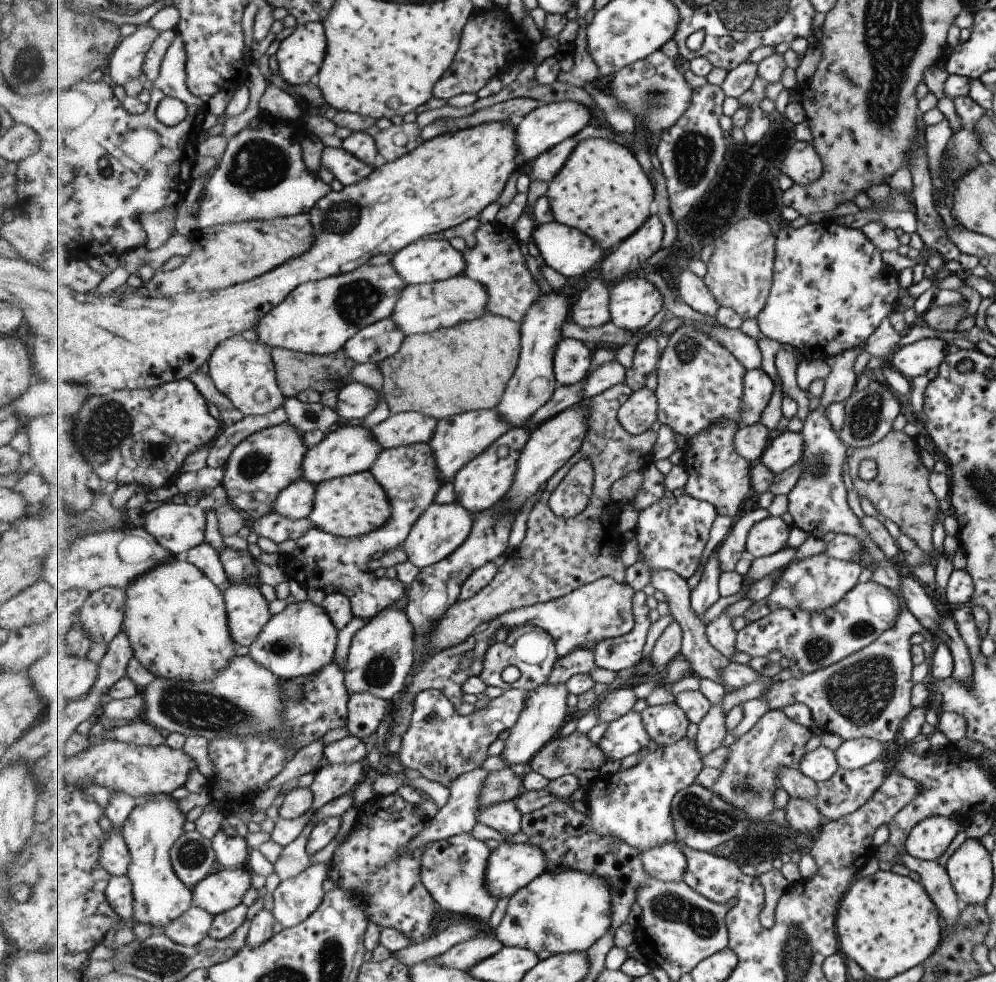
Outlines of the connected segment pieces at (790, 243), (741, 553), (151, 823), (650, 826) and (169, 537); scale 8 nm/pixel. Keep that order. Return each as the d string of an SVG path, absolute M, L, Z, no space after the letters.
M832 222L807 223L793 228L786 223L777 230L774 286L766 307L756 318L761 335L790 344L804 360L826 360L864 344L879 323L897 306L897 273L880 257L861 229Z
M758 508L745 513L726 534L717 547L717 554L722 564L722 569L727 572L735 570L737 562L747 555L746 544L749 531L755 523L761 522L770 516L768 509Z
M147 795L133 809L124 822L123 834L132 854L127 876L134 888L134 913L132 923L150 924L160 932L185 915L194 906L194 892L177 878L171 864L171 849L185 834L187 816L171 795Z
M685 737L671 746L657 750L643 758L637 766L623 772L597 776L586 788L585 803L590 810L594 829L603 837L615 835L632 847L648 851L667 843L678 842L678 832L672 813L674 798L678 792L697 782L704 769L697 740Z
M165 501L147 514L145 528L173 556L183 556L206 542L206 512L201 506Z

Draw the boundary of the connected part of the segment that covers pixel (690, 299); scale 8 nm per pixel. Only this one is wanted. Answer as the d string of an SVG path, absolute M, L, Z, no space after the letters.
M689 268L681 272L676 292L678 300L683 300L693 310L707 316L715 317L722 307L705 284L704 277L696 275Z

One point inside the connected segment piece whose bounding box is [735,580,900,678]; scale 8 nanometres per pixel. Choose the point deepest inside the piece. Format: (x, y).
(811, 641)

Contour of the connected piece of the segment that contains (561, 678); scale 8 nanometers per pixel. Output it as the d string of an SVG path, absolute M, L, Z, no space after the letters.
M578 648L565 658L560 658L550 679L543 683L560 685L569 682L569 679L577 673L592 673L597 668L599 666L595 653L591 649Z

